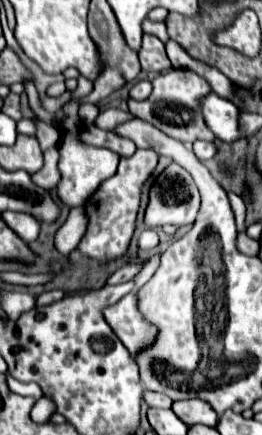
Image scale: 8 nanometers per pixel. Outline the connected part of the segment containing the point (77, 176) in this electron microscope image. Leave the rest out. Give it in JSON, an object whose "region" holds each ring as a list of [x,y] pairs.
{"region":[[[84,76],[78,78],[78,86],[74,90],[74,96],[72,96],[72,102],[66,104],[62,110],[62,120],[60,120],[60,142],[58,142],[58,150],[60,150],[60,174],[62,174],[62,180],[58,184],[58,196],[62,198],[64,204],[68,204],[70,208],[74,206],[84,206],[86,200],[92,196],[92,192],[96,192],[96,188],[100,186],[100,182],[104,182],[106,178],[114,176],[116,174],[116,168],[118,168],[118,160],[120,156],[116,156],[116,152],[112,150],[106,150],[106,148],[92,148],[92,146],[86,146],[82,142],[76,140],[78,132],[80,132],[80,118],[78,118],[78,106],[74,104],[78,98],[84,98],[88,92],[92,90],[92,82],[86,80]]]}

